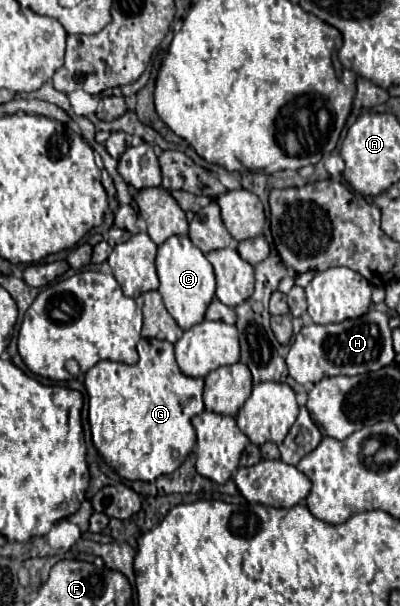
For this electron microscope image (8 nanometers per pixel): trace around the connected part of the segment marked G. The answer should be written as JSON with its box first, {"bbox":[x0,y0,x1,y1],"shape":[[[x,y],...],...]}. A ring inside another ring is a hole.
{"bbox":[85,338,205,482],"shape":[[[143,338],[139,342],[139,362],[133,366],[109,360],[97,362],[85,374],[85,390],[89,396],[89,426],[93,444],[121,478],[151,482],[161,474],[171,474],[195,446],[195,428],[191,426],[191,418],[205,410],[201,398],[203,378],[189,378],[179,370],[171,342]]]}

